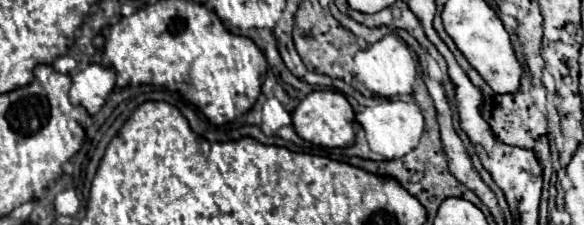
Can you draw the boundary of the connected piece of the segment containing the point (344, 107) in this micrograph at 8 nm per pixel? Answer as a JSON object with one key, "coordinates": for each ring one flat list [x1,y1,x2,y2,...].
{"coordinates":[[312,91,308,93,300,105,292,111,292,127,294,131,314,145,322,147,350,147,354,145,354,133,356,133,356,119,350,103,340,91]]}

